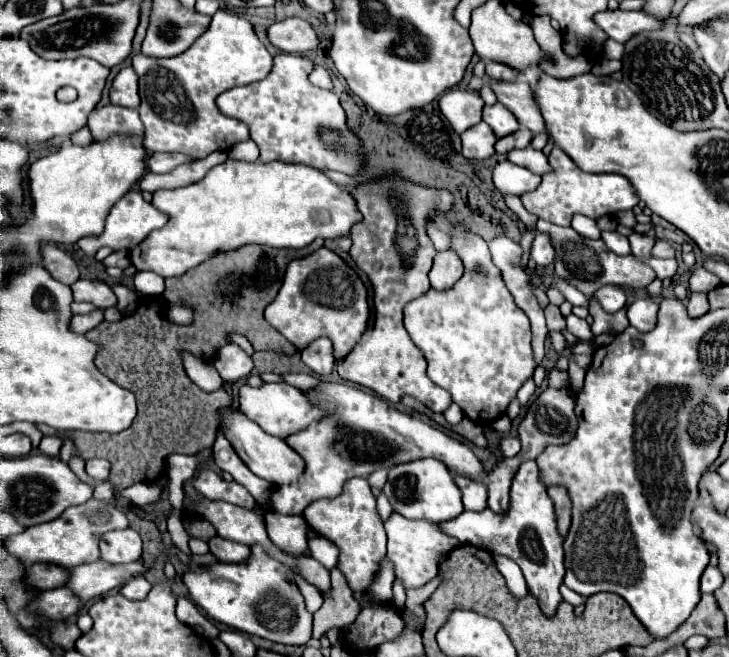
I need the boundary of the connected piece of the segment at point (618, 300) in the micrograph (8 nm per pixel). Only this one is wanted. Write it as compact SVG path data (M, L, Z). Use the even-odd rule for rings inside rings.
M602 287L600 291L596 291L596 297L608 313L616 313L626 305L626 293L622 287Z

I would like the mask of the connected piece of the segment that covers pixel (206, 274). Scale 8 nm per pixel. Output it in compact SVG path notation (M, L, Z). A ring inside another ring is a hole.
M316 239L300 251L272 249L272 265L270 247L244 245L232 251L222 251L180 277L168 277L166 291L154 301L142 298L132 314L124 315L116 323L102 321L96 329L86 333L88 339L100 345L96 367L110 381L132 391L138 401L138 415L134 423L116 435L88 431L66 433L66 437L74 439L78 455L84 461L90 457L102 457L112 463L110 481L114 485L118 505L132 507L132 501L120 497L120 491L134 483L154 483L164 473L166 459L172 453L198 453L204 447L212 447L216 441L218 415L214 413L220 407L230 405L230 399L222 399L224 391L220 389L220 393L208 393L206 407L206 393L188 379L182 365L182 353L192 353L200 359L214 359L216 351L228 343L228 335L232 333L248 337L256 351L274 351L288 357L298 351L288 339L284 339L284 335L276 333L274 327L266 323L262 309L276 297L286 265L296 257L314 253L322 247L322 243L322 239ZM168 305L184 305L192 309L192 323L186 327L170 323L164 317L164 307Z

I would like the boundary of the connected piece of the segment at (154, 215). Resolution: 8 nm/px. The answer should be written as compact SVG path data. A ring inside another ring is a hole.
M134 187L134 189L130 189L120 201L116 201L116 205L112 207L112 211L108 213L104 233L98 235L98 237L84 237L84 239L80 239L80 241L78 241L78 247L80 247L88 257L94 257L100 247L112 247L114 251L132 249L132 247L138 245L144 237L148 237L150 231L164 227L166 221L168 221L168 215L160 213L158 209L154 209L152 203L146 203L146 201L142 199L142 195L140 195L140 189Z

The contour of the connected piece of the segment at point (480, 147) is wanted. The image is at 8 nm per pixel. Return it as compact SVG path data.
M480 121L478 127L470 127L468 131L462 133L462 155L466 159L476 161L490 159L494 155L494 143L496 143L494 131L484 121Z

